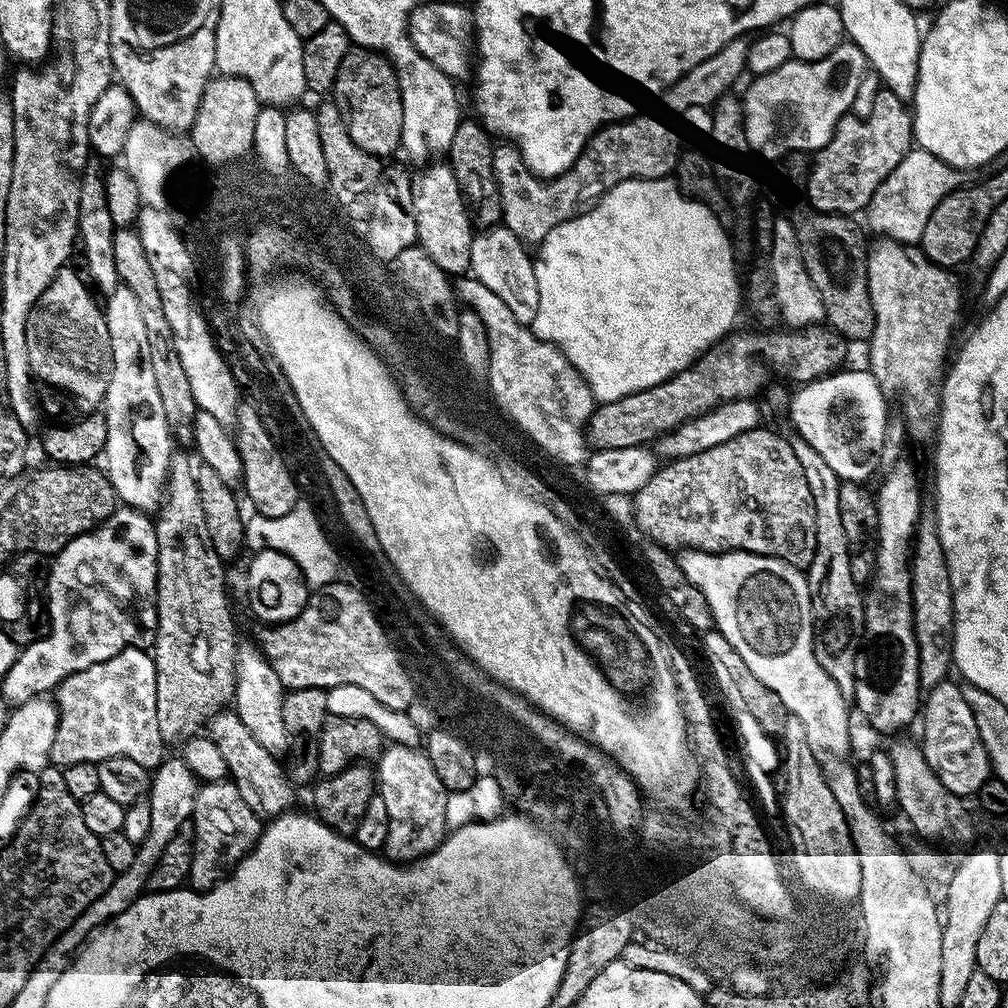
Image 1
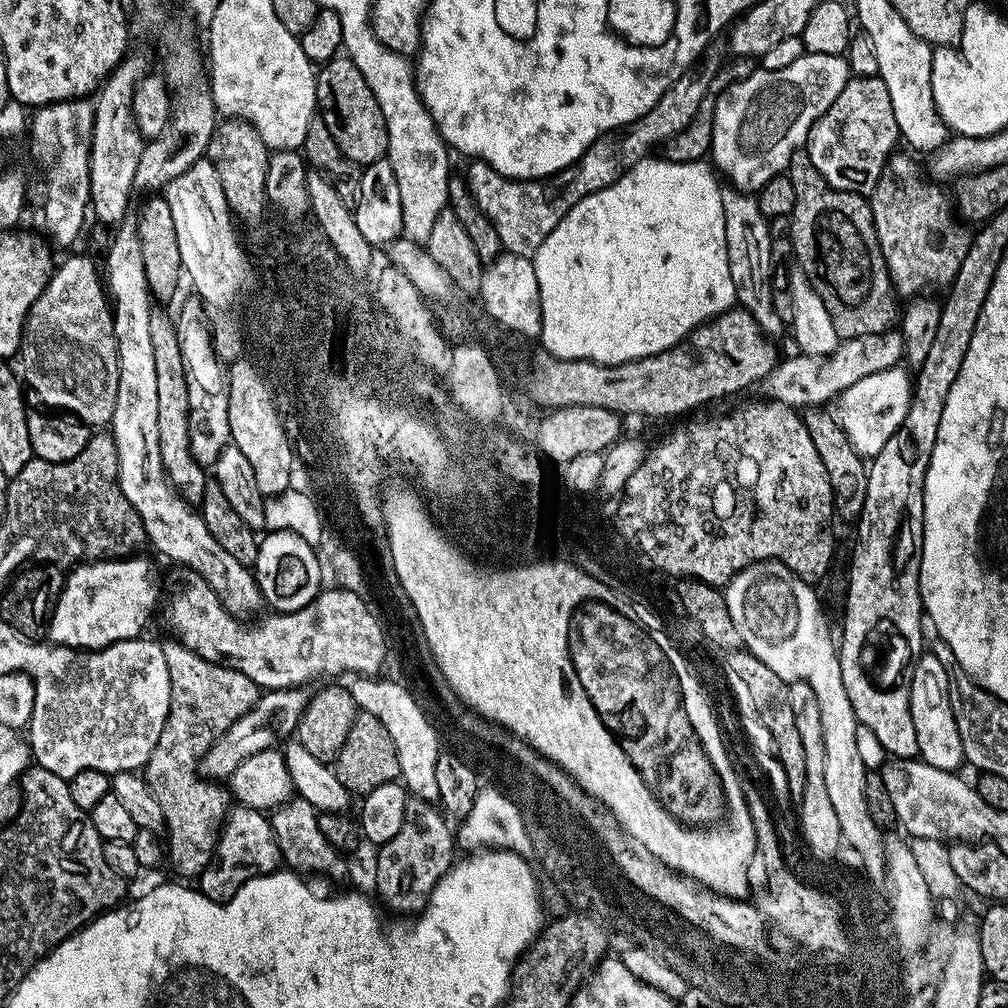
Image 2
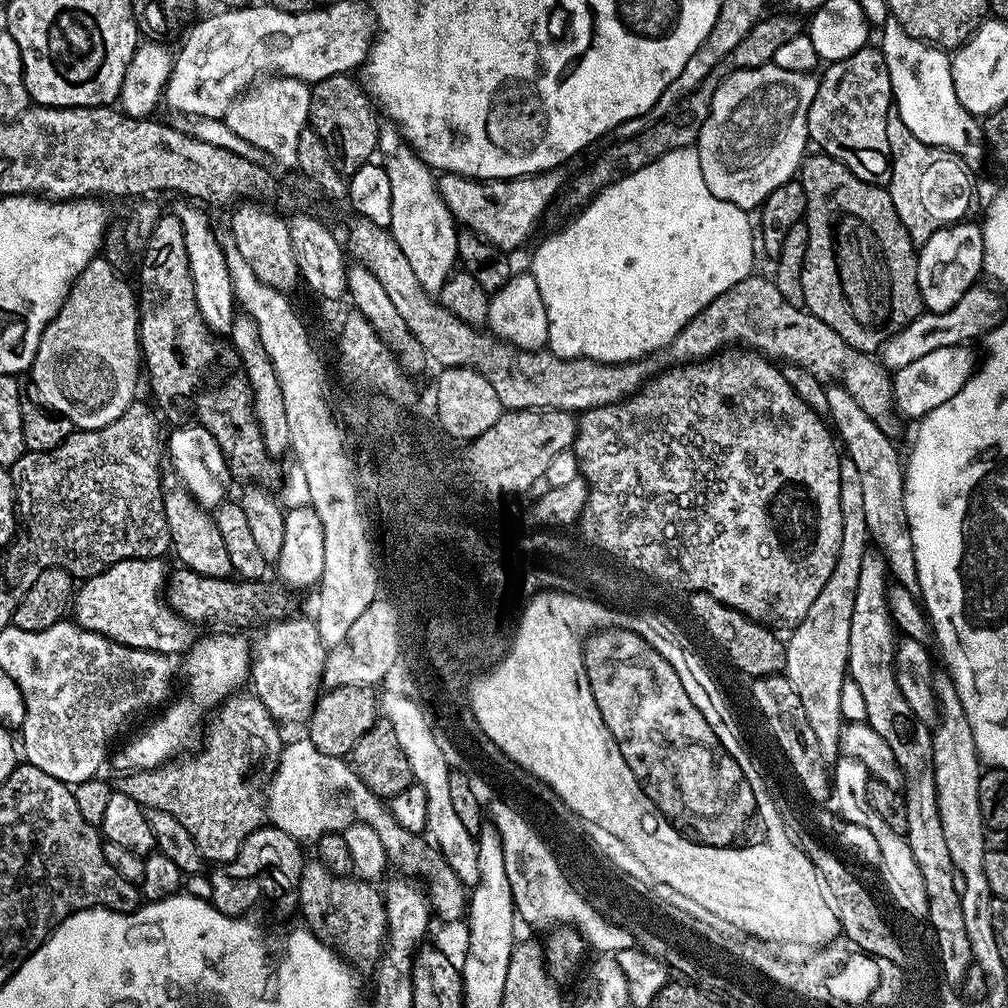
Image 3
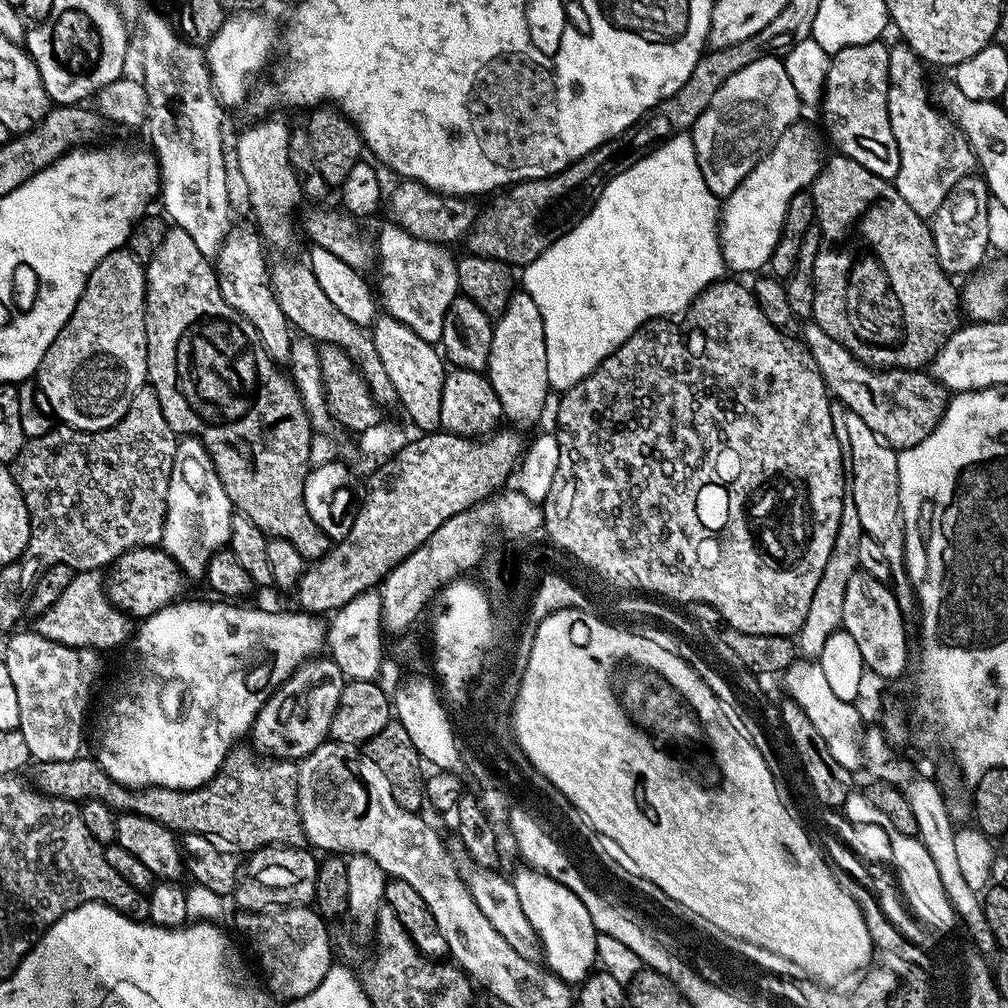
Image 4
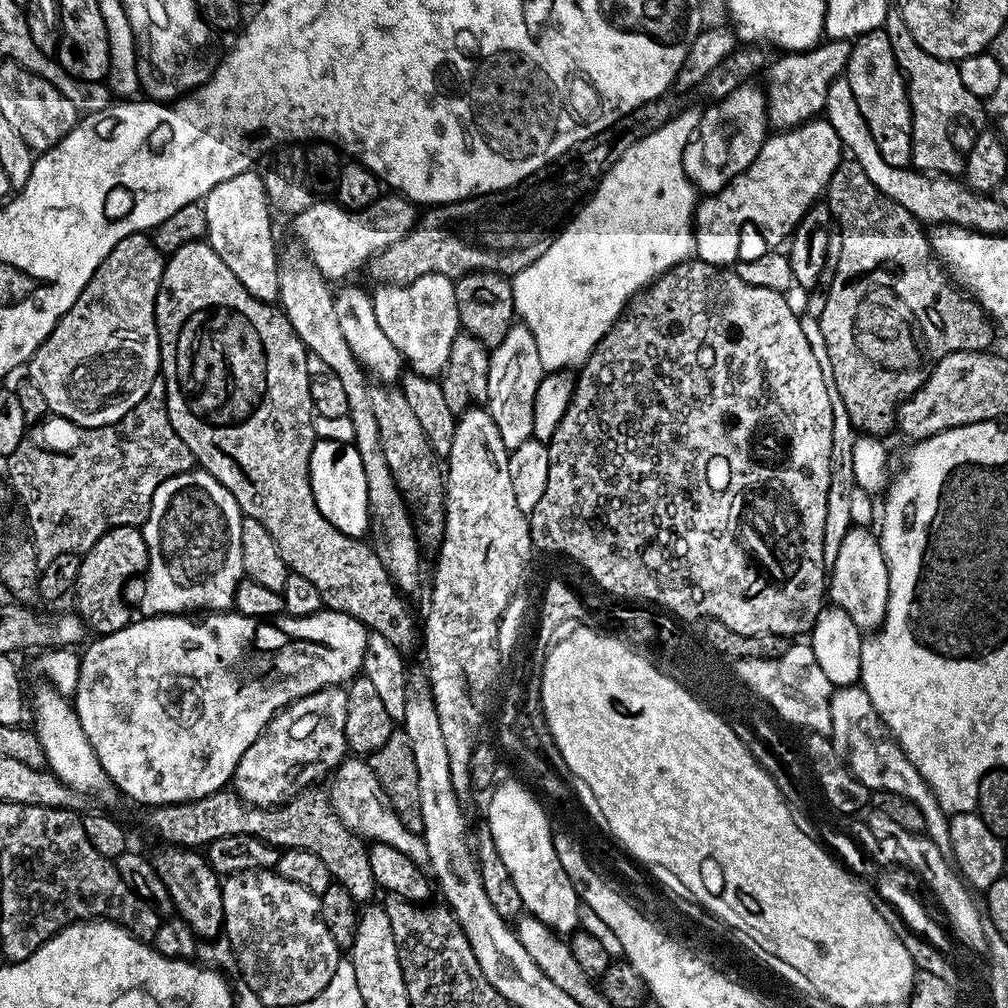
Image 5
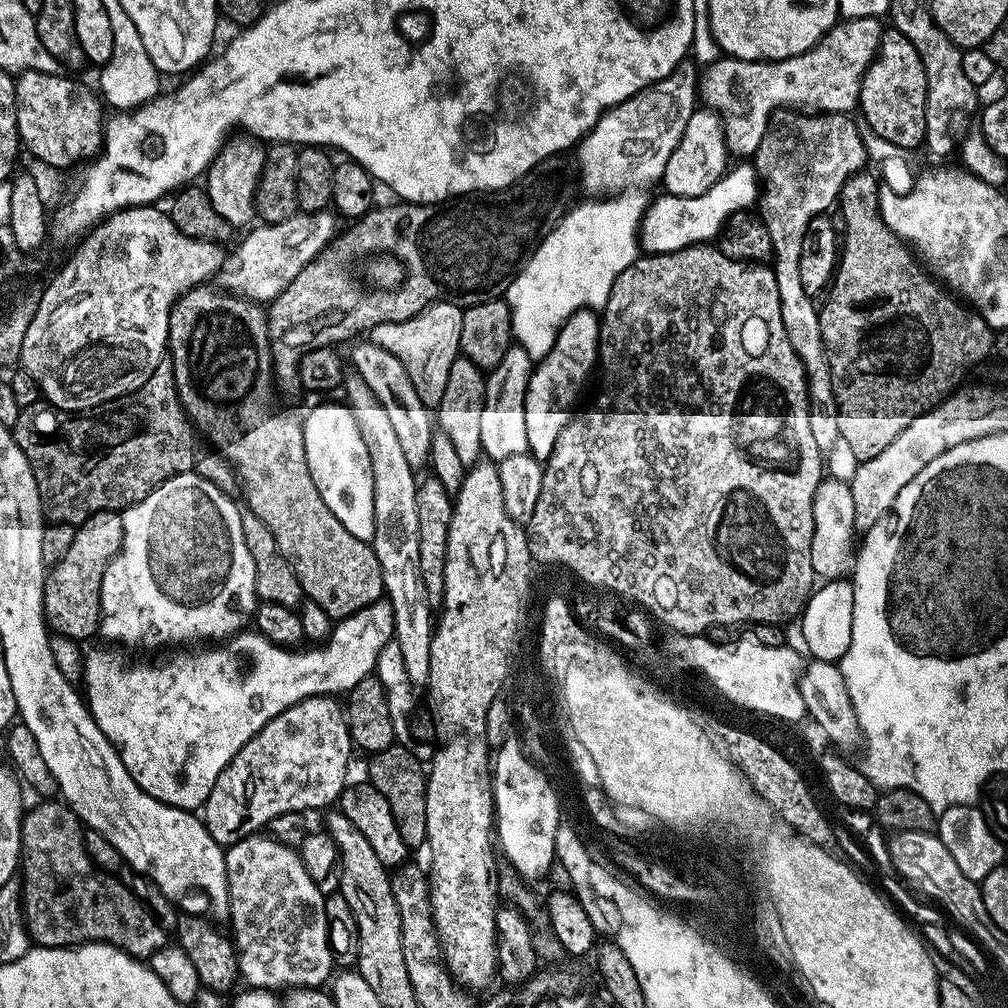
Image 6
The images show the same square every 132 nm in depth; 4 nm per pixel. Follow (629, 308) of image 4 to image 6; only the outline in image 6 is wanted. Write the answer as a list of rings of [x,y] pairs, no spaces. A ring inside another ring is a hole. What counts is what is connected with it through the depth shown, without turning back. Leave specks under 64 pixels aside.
[[[625,188],[623,192],[607,198],[588,198],[585,204],[577,203],[545,232],[535,254],[524,261],[524,269],[514,278],[507,290],[506,299],[512,315],[515,343],[524,348],[534,362],[539,362],[546,358],[546,354],[550,354],[562,326],[575,312],[581,312],[584,308],[603,309],[618,274],[622,274],[622,270],[626,270],[626,266],[633,264],[641,255],[640,220],[650,203],[650,196],[644,192],[647,191]]]

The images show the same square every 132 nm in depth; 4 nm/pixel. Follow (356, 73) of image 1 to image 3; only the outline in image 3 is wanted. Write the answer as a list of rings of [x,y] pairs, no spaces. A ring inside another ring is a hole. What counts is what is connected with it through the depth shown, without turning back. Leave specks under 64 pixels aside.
[[[351,75],[322,78],[322,82],[311,85],[310,110],[308,123],[326,142],[326,151],[330,153],[330,162],[343,176],[354,175],[362,165],[377,155],[380,143],[381,121],[376,121],[377,109],[367,92]]]

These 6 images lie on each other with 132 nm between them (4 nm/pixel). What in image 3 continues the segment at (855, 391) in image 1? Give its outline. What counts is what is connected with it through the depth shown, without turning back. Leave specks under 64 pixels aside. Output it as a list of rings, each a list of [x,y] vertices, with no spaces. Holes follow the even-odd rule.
[[[955,344],[942,346],[942,350],[934,350],[923,358],[910,362],[910,366],[895,369],[892,376],[892,399],[894,408],[901,417],[916,416],[922,418],[930,410],[942,406],[942,402],[950,402],[962,386],[971,378],[978,364],[978,356],[971,352],[971,347]]]

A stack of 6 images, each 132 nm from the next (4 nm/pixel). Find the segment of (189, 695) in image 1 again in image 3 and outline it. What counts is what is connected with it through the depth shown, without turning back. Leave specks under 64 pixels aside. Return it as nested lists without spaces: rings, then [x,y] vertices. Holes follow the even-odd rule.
[[[248,690],[229,696],[207,724],[204,749],[197,756],[189,760],[176,758],[159,768],[121,775],[118,791],[134,798],[145,809],[157,808],[174,814],[186,826],[190,838],[194,838],[201,857],[205,861],[217,860],[215,863],[223,866],[236,857],[246,837],[265,823],[260,776],[267,777],[276,769],[282,747],[281,729],[266,706]]]

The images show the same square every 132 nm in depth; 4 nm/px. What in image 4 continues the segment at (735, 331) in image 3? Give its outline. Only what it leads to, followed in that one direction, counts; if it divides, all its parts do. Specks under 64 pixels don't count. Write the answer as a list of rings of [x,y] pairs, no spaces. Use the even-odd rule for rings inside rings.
[[[815,322],[805,324],[802,328],[803,343],[816,369],[822,374],[829,393],[847,411],[858,414],[858,418],[862,418],[862,422],[866,422],[866,426],[870,426],[870,430],[874,430],[884,443],[894,450],[913,448],[932,433],[934,426],[938,426],[950,396],[927,371],[902,368],[877,370],[850,354],[842,342],[830,338],[830,334],[826,334],[826,330],[819,328]]]

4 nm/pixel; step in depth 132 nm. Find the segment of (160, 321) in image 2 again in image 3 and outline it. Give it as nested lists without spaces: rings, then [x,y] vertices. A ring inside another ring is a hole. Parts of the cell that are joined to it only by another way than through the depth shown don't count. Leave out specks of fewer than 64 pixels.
[[[168,470],[160,477],[160,493],[164,496],[166,510],[166,526],[172,539],[171,551],[176,552],[179,563],[199,576],[210,578],[228,578],[233,575],[230,566],[230,553],[226,550],[226,542],[214,522],[212,512],[208,511],[186,490],[175,472]]]

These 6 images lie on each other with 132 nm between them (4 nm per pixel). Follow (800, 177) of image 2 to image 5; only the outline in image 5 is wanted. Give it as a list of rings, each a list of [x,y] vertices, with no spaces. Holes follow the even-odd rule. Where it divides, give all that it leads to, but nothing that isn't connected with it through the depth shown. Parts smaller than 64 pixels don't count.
[[[845,159],[840,167],[836,169],[826,189],[826,203],[832,211],[833,221],[838,225],[838,248],[840,244],[840,253],[837,256],[835,253],[834,256],[836,273],[832,276],[832,285],[828,288],[828,297],[825,298],[820,312],[818,311],[822,338],[826,338],[826,350],[830,354],[830,384],[835,395],[842,402],[842,406],[846,406],[846,414],[850,418],[852,427],[861,433],[880,438],[885,435],[883,432],[888,432],[891,428],[894,428],[896,410],[900,403],[907,396],[913,396],[923,386],[929,372],[935,368],[936,363],[942,358],[946,358],[946,354],[965,350],[991,349],[994,344],[994,335],[992,336],[994,324],[988,313],[950,279],[949,273],[945,271],[932,252],[929,237],[926,232],[923,232],[925,229],[922,227],[921,221],[912,216],[910,210],[898,206],[898,202],[894,202],[889,196],[882,194],[882,190],[878,190],[878,186],[874,186],[874,182],[870,182],[870,178],[866,178],[862,166],[858,166],[856,160]]]

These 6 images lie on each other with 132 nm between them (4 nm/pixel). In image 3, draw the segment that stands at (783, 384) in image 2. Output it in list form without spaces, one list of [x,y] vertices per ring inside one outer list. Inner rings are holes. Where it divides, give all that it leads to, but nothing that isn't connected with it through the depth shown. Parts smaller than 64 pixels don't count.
[[[973,286],[958,298],[954,306],[945,312],[921,311],[919,316],[909,320],[898,332],[892,333],[888,341],[878,349],[878,360],[885,368],[895,370],[902,366],[910,366],[917,358],[923,358],[934,350],[942,350],[942,346],[955,344],[967,345],[968,340],[987,337],[1000,321],[1005,319],[1004,300],[992,288]]]

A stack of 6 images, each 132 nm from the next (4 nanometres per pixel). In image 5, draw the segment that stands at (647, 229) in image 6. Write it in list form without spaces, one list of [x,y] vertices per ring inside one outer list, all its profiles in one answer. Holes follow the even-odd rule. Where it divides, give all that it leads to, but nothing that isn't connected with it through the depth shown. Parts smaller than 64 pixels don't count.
[[[827,118],[805,120],[791,130],[769,135],[747,169],[737,174],[720,192],[705,195],[697,203],[695,255],[708,264],[735,265],[741,255],[740,231],[744,224],[753,224],[768,246],[779,245],[776,243],[780,239],[791,237],[806,210],[825,195],[830,178],[842,163],[842,152],[840,156],[839,151]]]

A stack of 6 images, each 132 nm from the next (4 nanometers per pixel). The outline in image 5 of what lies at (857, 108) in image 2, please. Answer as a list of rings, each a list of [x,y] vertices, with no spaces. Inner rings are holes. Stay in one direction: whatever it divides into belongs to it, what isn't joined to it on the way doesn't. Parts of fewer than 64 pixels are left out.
[[[884,30],[867,32],[851,41],[851,46],[846,78],[850,82],[850,90],[854,90],[854,102],[858,102],[862,118],[866,118],[866,126],[878,146],[878,154],[882,154],[890,166],[907,168],[912,162],[912,111],[908,86],[894,58],[888,33]]]

